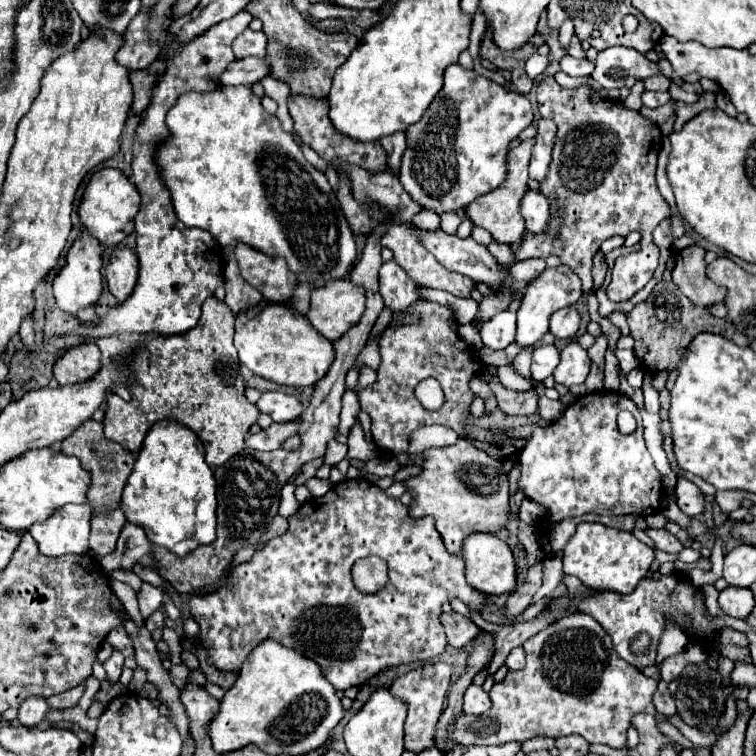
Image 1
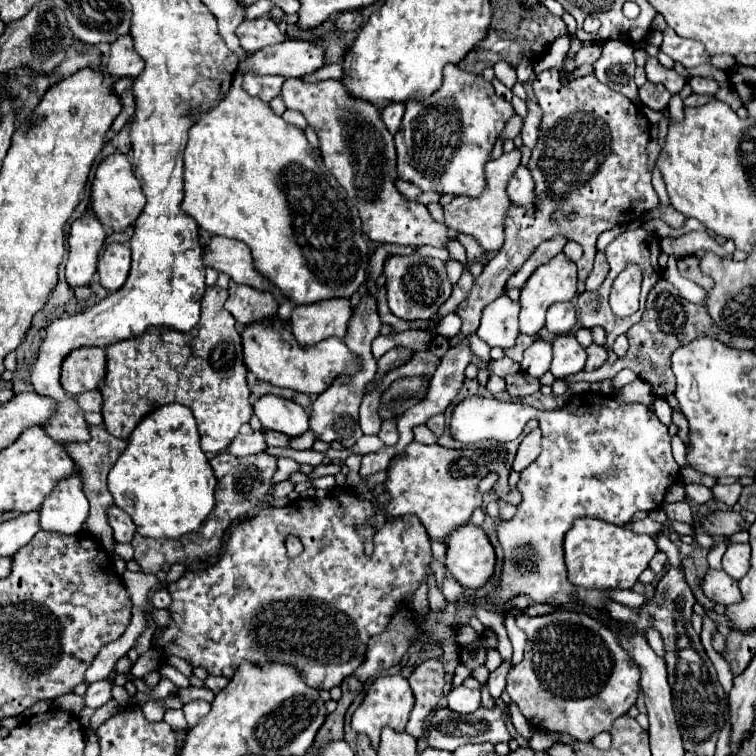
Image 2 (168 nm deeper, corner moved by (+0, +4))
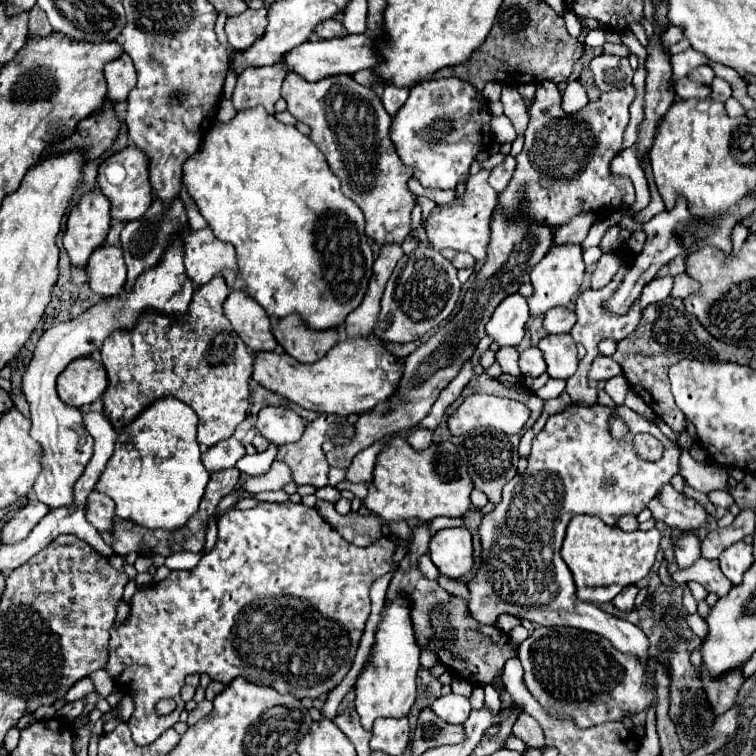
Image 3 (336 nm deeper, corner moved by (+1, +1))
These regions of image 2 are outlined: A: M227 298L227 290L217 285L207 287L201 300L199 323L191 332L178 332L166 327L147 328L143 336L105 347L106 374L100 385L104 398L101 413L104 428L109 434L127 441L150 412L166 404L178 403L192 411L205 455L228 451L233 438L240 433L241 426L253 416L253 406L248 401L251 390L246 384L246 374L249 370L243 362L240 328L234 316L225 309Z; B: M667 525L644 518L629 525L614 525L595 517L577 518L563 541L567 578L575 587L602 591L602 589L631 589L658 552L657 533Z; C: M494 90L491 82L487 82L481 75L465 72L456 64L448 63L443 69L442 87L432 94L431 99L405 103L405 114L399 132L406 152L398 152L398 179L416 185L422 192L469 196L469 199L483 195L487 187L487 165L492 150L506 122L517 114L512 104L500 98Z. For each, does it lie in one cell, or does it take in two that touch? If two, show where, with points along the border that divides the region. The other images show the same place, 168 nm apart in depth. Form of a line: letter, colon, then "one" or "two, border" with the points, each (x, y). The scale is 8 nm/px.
A: one
B: two, border (629, 525), (634, 532), (654, 536)
C: one

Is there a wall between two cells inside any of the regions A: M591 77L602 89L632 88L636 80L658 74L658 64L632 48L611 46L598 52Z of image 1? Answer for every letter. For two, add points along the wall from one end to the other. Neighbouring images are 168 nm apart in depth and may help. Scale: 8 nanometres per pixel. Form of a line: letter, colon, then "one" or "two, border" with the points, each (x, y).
A: one

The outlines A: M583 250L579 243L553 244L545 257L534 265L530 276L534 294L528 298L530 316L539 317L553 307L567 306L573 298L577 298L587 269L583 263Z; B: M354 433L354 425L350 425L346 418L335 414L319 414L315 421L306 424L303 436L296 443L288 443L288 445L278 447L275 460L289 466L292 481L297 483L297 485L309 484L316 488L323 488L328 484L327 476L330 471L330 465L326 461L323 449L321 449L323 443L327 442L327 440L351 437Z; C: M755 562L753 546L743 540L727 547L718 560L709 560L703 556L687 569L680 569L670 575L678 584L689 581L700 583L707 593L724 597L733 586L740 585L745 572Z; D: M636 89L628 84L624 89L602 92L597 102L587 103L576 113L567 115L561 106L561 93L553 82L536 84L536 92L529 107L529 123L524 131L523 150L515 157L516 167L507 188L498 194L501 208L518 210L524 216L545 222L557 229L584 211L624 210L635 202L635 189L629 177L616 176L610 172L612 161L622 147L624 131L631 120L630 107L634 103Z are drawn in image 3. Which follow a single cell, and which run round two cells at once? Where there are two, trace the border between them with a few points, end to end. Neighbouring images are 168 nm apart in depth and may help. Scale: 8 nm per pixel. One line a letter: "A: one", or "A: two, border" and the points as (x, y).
A: one
B: one
C: two, border (718, 559), (721, 572), (733, 585)
D: one

